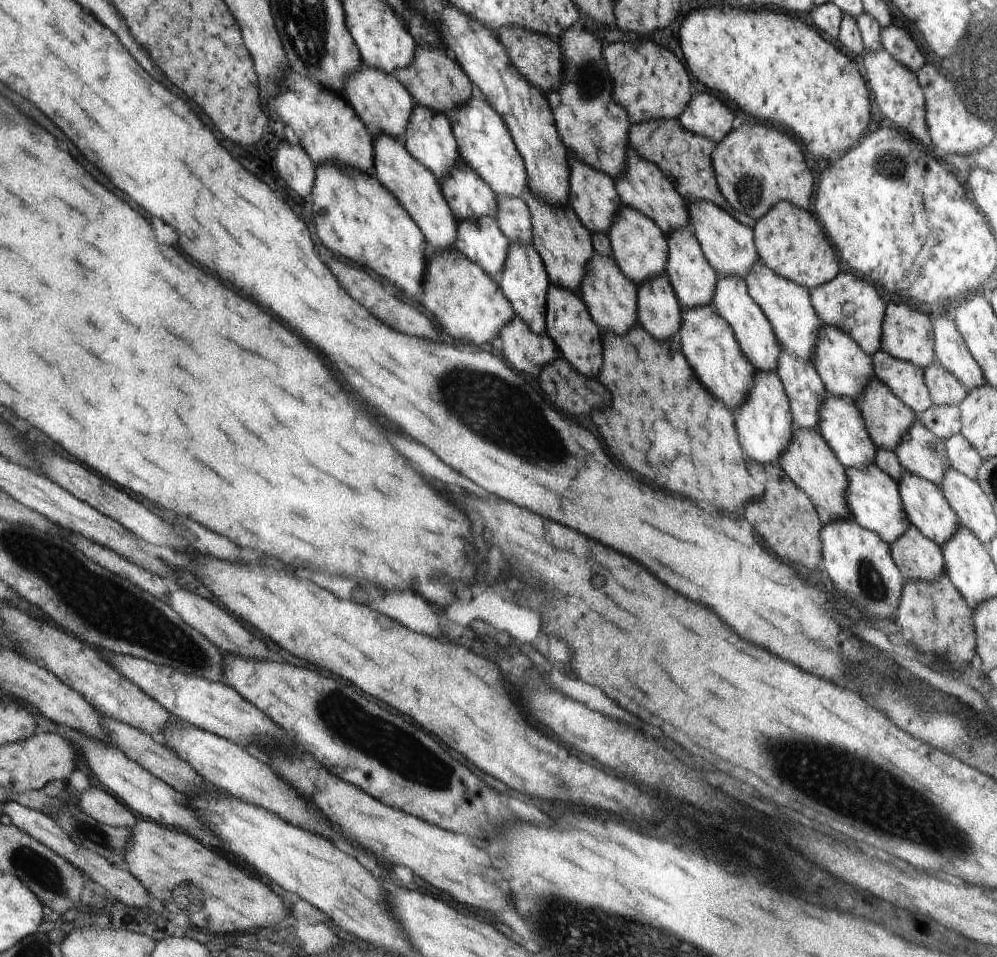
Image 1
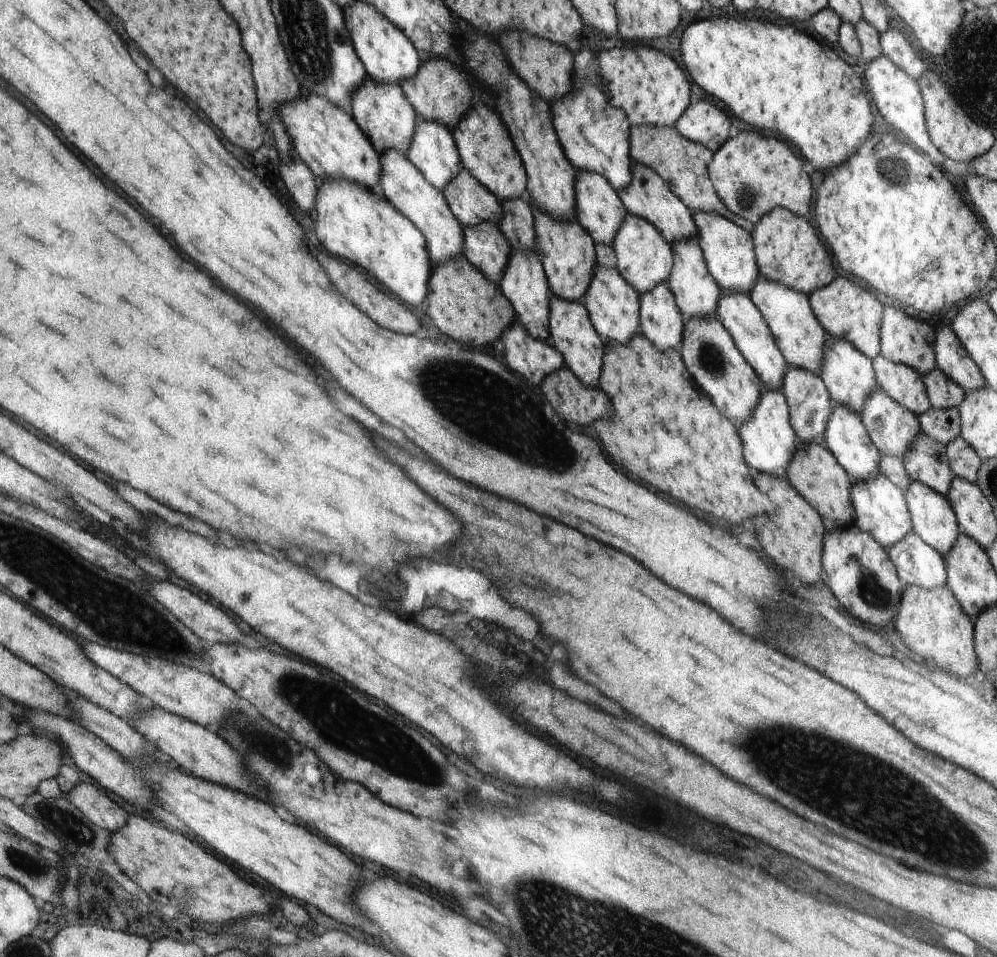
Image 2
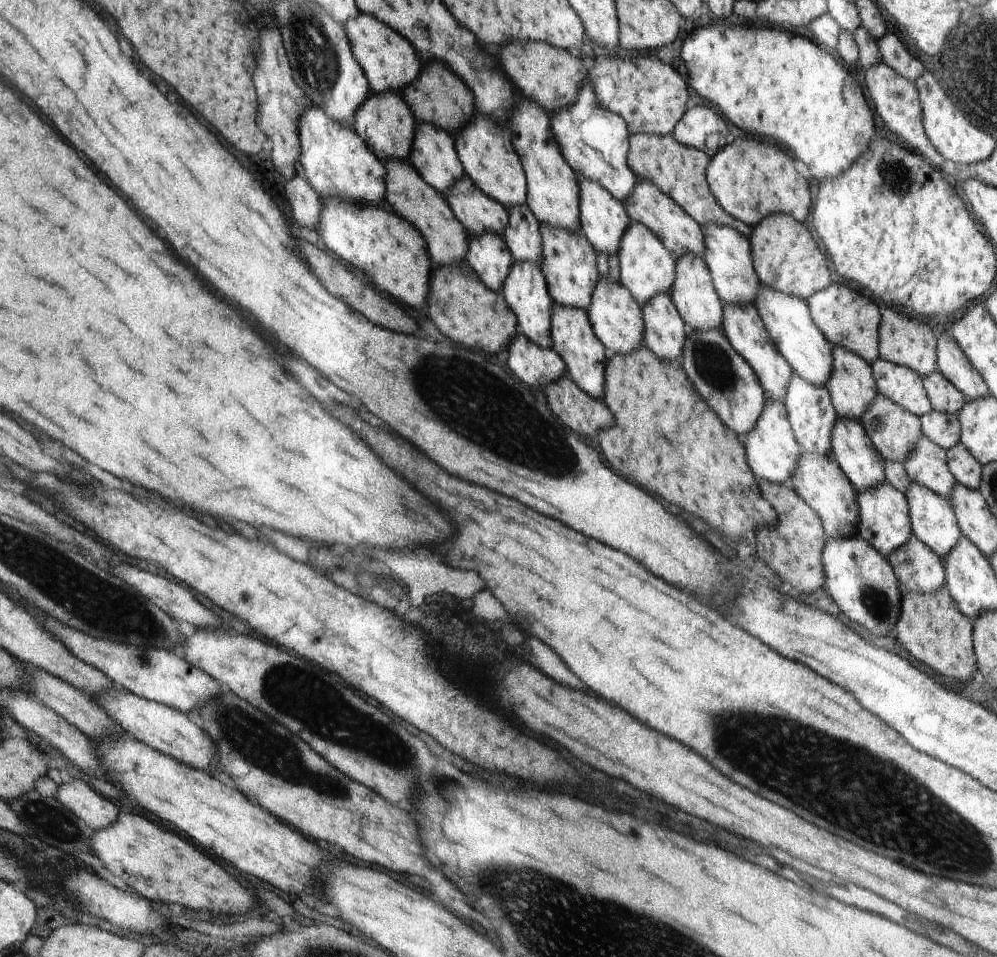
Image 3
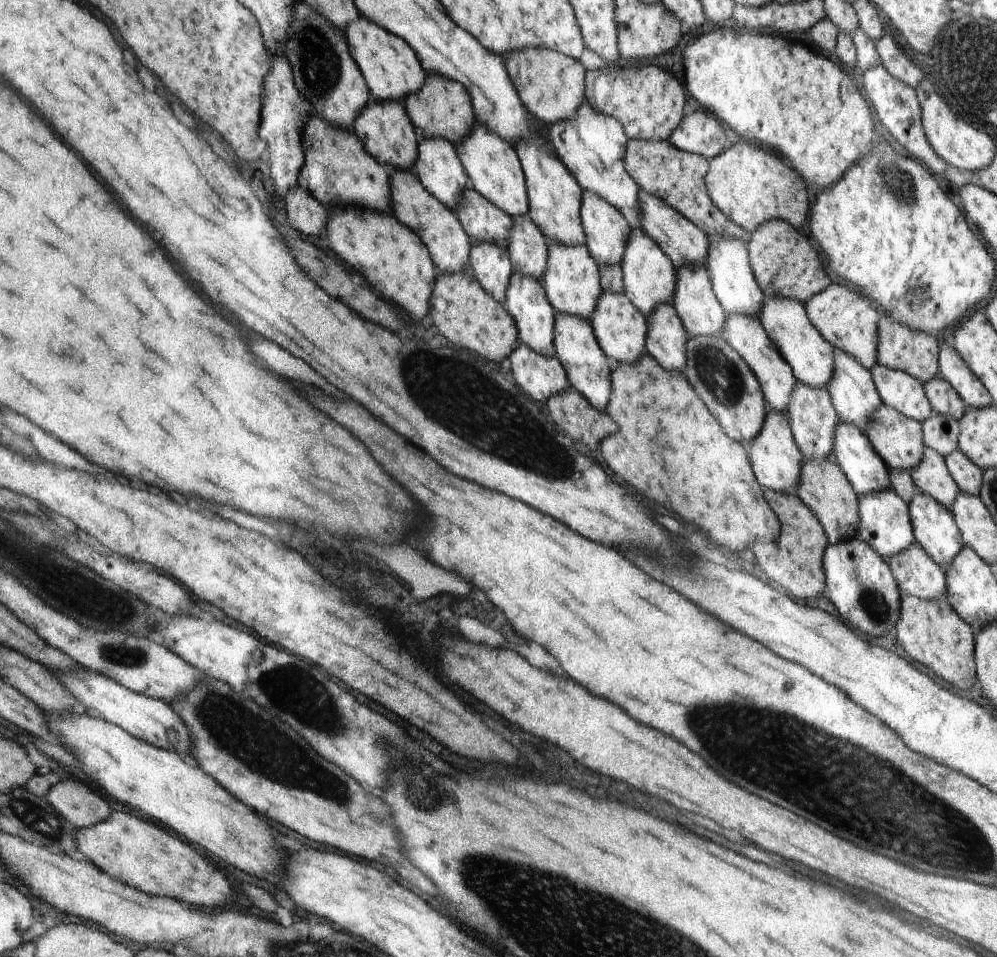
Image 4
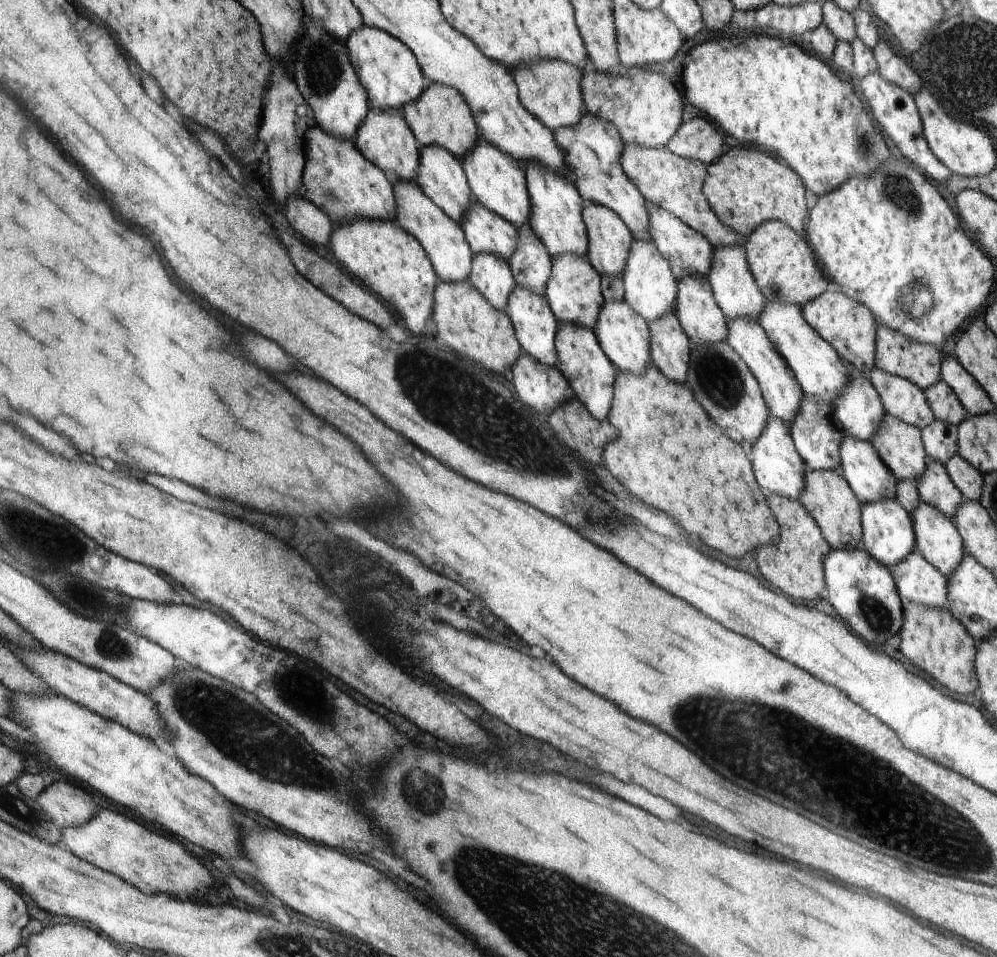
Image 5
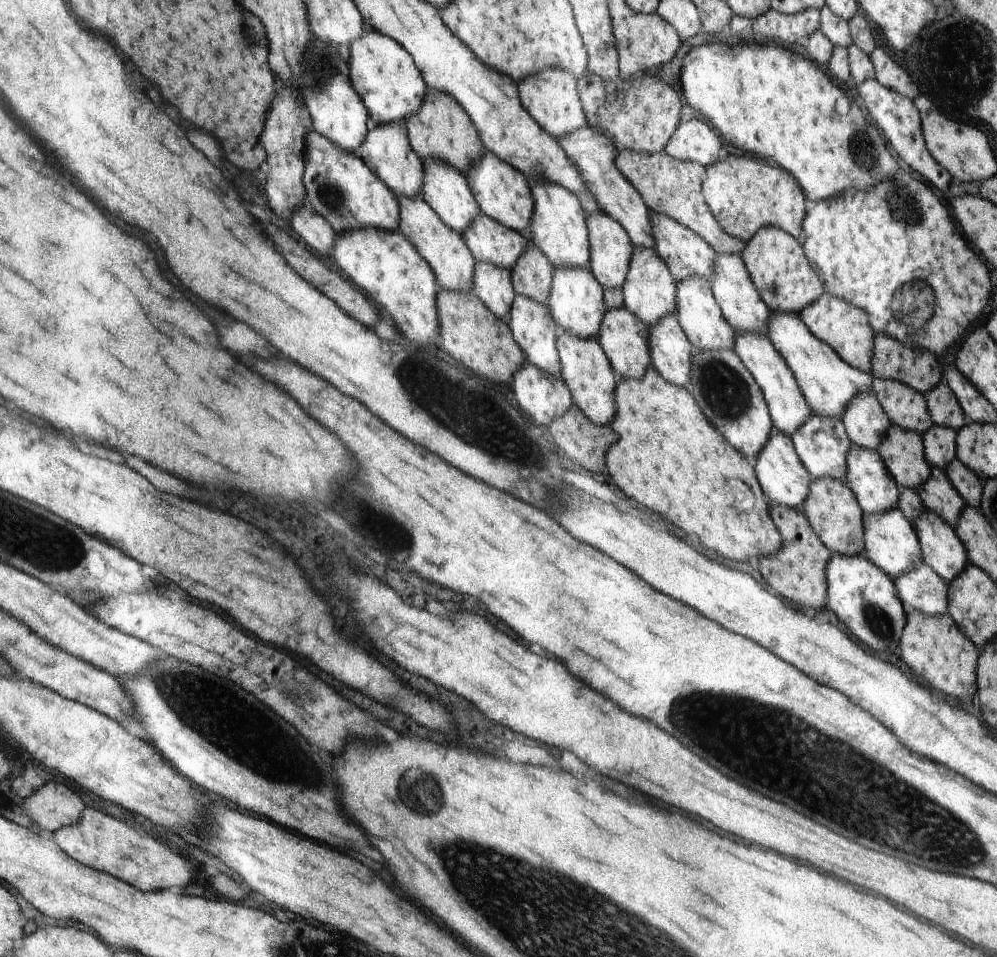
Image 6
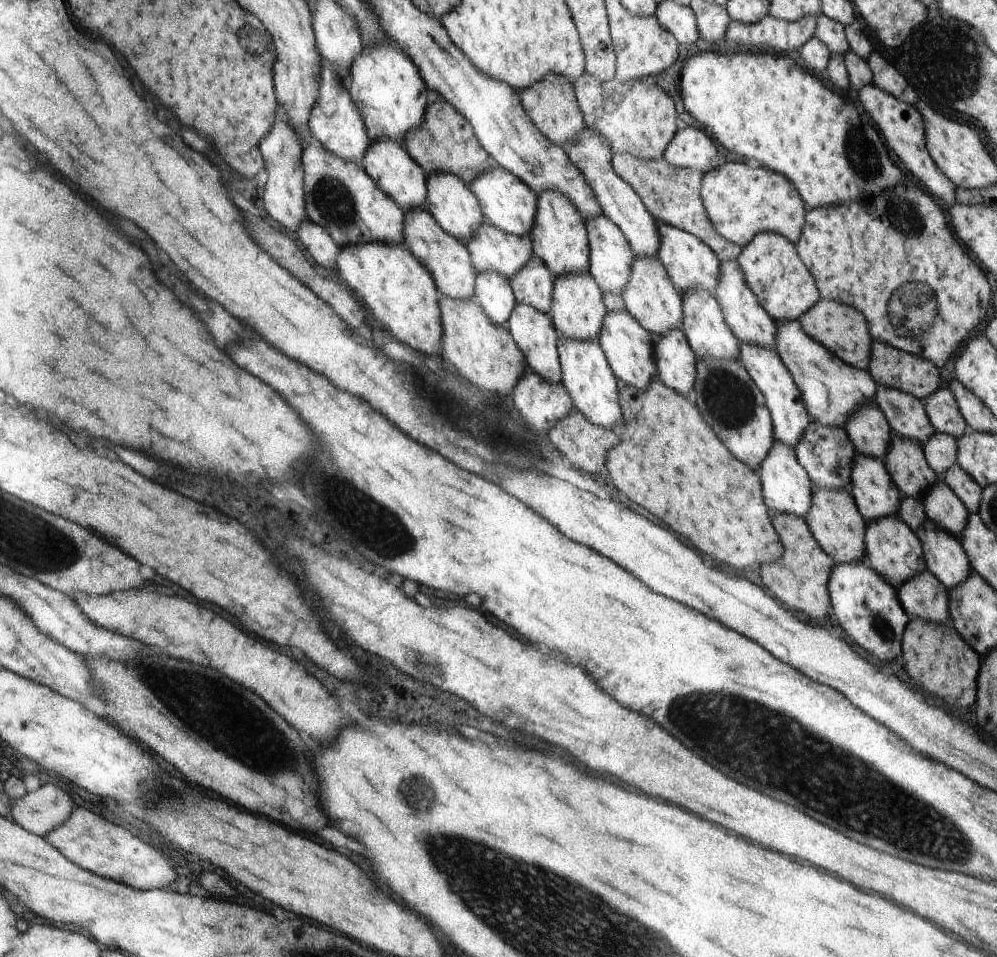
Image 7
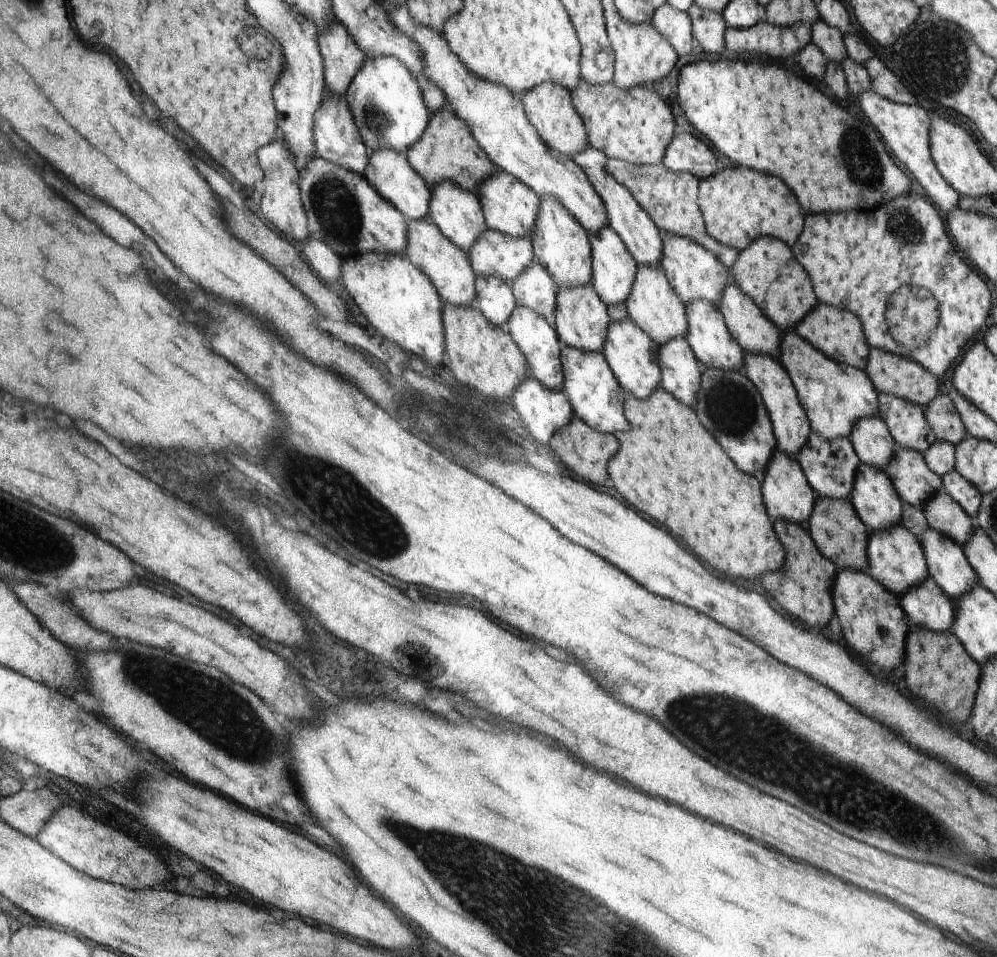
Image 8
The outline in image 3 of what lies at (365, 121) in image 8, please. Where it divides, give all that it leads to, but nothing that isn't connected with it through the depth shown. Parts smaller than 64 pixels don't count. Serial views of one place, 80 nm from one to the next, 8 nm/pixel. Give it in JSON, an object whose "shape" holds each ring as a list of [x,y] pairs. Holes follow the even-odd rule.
{"shape":[[[359,10],[356,17],[344,24],[354,58],[364,71],[370,88],[374,93],[402,92],[405,86],[413,84],[420,78],[421,69],[416,48],[409,39],[374,15]]]}

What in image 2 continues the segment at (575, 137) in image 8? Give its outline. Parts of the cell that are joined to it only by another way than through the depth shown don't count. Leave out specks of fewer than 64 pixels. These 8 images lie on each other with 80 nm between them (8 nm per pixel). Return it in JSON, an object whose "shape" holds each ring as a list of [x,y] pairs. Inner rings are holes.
{"shape":[[[510,30],[502,36],[504,38],[498,42],[502,46],[505,58],[510,60],[509,63],[514,66],[516,74],[530,87],[530,90],[541,95],[550,104],[555,98],[562,98],[569,93],[573,84],[571,70],[574,68],[574,58],[569,48],[545,38],[536,38],[524,32],[516,32],[516,30]]]}

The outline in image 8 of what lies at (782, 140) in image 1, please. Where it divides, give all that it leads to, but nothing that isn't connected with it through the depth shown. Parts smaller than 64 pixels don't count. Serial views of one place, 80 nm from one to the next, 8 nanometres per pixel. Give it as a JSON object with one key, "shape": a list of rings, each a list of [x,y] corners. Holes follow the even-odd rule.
{"shape":[[[744,166],[726,168],[722,170],[722,174],[713,174],[712,177],[702,179],[702,210],[706,210],[706,230],[718,242],[737,248],[740,252],[748,248],[758,237],[765,236],[782,239],[792,247],[800,240],[800,232],[803,232],[804,216],[794,192],[780,178],[750,170]]]}

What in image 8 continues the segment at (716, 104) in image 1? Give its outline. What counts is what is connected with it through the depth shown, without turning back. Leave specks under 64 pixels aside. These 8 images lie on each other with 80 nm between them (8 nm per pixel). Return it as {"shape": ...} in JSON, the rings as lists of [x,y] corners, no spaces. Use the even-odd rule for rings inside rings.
{"shape":[[[680,133],[673,137],[674,146],[665,150],[664,166],[674,172],[697,175],[699,179],[712,177],[716,172],[716,156],[708,144],[694,134]]]}

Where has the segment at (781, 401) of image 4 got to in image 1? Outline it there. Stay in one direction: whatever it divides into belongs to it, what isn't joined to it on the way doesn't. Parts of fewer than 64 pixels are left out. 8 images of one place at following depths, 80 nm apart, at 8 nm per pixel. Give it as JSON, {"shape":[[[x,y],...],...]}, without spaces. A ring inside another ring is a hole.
{"shape":[[[722,275],[717,282],[712,305],[715,311],[730,325],[740,348],[744,351],[746,358],[756,367],[756,370],[775,371],[780,362],[782,348],[767,316],[750,296],[745,280],[736,275]]]}

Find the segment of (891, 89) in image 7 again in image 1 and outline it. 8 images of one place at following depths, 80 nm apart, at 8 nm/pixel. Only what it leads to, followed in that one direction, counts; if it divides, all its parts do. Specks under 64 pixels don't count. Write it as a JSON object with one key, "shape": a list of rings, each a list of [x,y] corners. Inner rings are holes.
{"shape":[[[894,24],[881,28],[881,43],[898,62],[915,73],[926,62],[913,37]]]}

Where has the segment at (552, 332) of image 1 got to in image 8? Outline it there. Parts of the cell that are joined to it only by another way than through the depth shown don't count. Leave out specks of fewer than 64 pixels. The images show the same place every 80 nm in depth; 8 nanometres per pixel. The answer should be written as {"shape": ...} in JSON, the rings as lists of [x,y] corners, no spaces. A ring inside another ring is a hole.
{"shape":[[[562,344],[561,362],[565,375],[563,391],[568,395],[578,418],[604,434],[616,435],[618,432],[625,433],[632,429],[628,419],[624,418],[625,412],[622,412],[622,402],[625,402],[623,388],[620,388],[614,378],[602,352],[590,352]]]}

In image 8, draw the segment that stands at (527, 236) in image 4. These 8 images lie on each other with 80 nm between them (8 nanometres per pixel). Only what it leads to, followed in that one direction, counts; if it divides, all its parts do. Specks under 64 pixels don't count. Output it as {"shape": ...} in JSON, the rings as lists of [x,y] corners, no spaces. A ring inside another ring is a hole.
{"shape":[[[536,259],[532,268],[518,276],[510,285],[517,295],[519,307],[533,310],[552,324],[557,288],[553,278],[545,268],[537,264]]]}

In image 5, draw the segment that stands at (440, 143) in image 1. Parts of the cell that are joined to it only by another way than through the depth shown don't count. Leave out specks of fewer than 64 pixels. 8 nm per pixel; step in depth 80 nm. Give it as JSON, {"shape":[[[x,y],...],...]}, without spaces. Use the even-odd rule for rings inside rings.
{"shape":[[[442,146],[424,147],[421,151],[421,167],[417,170],[414,182],[446,216],[453,218],[459,225],[462,224],[466,212],[473,205],[474,197],[469,187],[468,176],[465,174],[464,164],[458,158]]]}

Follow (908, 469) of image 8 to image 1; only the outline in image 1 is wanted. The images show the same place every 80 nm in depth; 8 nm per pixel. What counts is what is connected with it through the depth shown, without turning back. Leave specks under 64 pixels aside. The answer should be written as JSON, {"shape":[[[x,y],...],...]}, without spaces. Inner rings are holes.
{"shape":[[[872,377],[857,398],[857,406],[865,422],[870,438],[876,447],[896,450],[900,441],[906,437],[918,415],[908,408],[881,380]]]}

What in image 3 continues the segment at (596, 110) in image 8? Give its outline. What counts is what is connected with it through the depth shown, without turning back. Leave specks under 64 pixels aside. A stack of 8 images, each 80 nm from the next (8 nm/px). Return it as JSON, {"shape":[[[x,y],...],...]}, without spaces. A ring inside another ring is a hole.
{"shape":[[[601,55],[595,58],[594,67],[588,71],[599,102],[607,109],[626,118],[630,135],[648,133],[665,135],[672,133],[677,122],[684,116],[688,88],[682,76],[668,66],[662,64],[652,55],[636,56],[635,58]]]}

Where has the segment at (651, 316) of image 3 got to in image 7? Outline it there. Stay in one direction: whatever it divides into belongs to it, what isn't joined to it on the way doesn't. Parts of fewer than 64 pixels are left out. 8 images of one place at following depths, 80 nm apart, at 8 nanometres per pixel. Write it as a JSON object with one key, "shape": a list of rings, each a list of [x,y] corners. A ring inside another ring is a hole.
{"shape":[[[673,328],[655,339],[656,376],[678,394],[688,394],[697,382],[698,356],[692,352],[685,331]]]}

